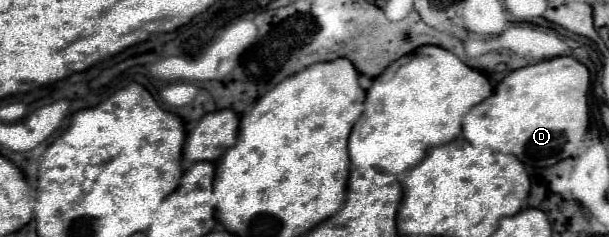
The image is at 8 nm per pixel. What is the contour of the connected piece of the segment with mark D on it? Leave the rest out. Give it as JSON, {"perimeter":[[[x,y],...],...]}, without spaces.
{"perimeter":[[[555,57],[507,73],[493,95],[463,117],[463,137],[479,147],[509,153],[533,169],[551,167],[573,155],[589,127],[589,71],[573,57]]]}

